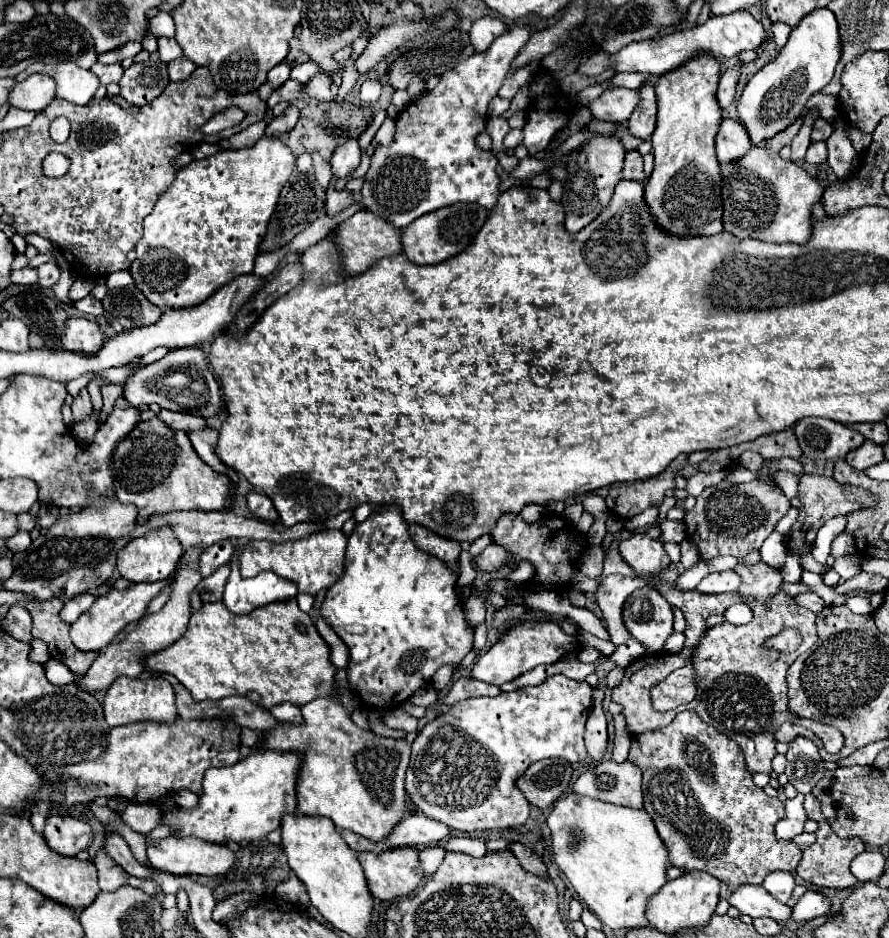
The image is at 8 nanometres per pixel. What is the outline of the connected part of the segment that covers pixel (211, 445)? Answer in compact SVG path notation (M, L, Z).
M201 429L199 433L189 433L189 439L197 451L197 455L217 473L225 473L233 485L237 485L237 471L225 465L217 455L215 455L215 445L217 445L217 431L215 429Z

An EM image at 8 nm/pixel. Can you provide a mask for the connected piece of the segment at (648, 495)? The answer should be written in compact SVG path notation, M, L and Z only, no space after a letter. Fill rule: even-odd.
M687 455L677 457L665 473L645 479L645 481L637 481L637 483L623 483L617 487L609 489L607 495L607 507L613 515L621 517L621 519L631 519L639 513L643 513L647 507L651 505L661 505L665 499L665 491L675 487L675 475L677 475L677 467L685 465Z

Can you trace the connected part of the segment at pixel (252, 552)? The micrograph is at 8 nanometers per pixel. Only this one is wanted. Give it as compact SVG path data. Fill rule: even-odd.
M323 529L323 531L311 533L309 537L297 539L297 541L283 541L283 543L251 541L241 553L241 575L255 577L261 571L273 571L275 575L295 583L299 593L317 595L319 591L325 591L333 583L337 583L339 577L343 577L345 543L347 543L345 533L337 531L337 529L333 529L333 531Z

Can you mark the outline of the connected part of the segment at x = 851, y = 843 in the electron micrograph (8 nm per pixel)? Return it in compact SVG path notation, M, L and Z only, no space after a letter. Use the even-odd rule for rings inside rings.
M807 795L805 797L805 811L807 811L807 817L809 819L813 819L813 821L819 823L819 829L815 833L817 841L803 851L803 857L801 857L799 865L797 865L797 875L803 881L813 883L813 885L819 885L819 887L833 887L833 889L853 887L857 883L857 879L849 871L849 863L853 861L855 855L859 855L859 853L865 851L865 843L859 841L859 839L839 839L833 833L833 829L829 825L825 825L825 817L819 811L819 801L813 795Z

